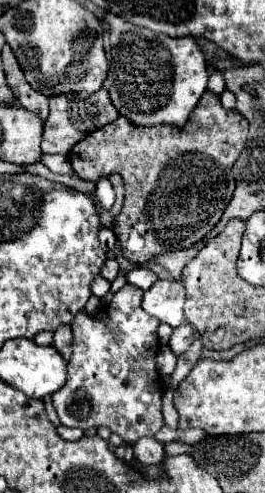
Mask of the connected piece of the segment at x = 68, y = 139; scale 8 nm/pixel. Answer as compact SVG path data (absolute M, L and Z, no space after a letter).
M105 88L99 92L75 92L75 94L59 94L49 96L49 116L43 130L43 142L41 150L47 154L67 154L77 142L87 138L91 132L103 128L105 124L113 122L119 116L115 106L111 104L111 98Z

